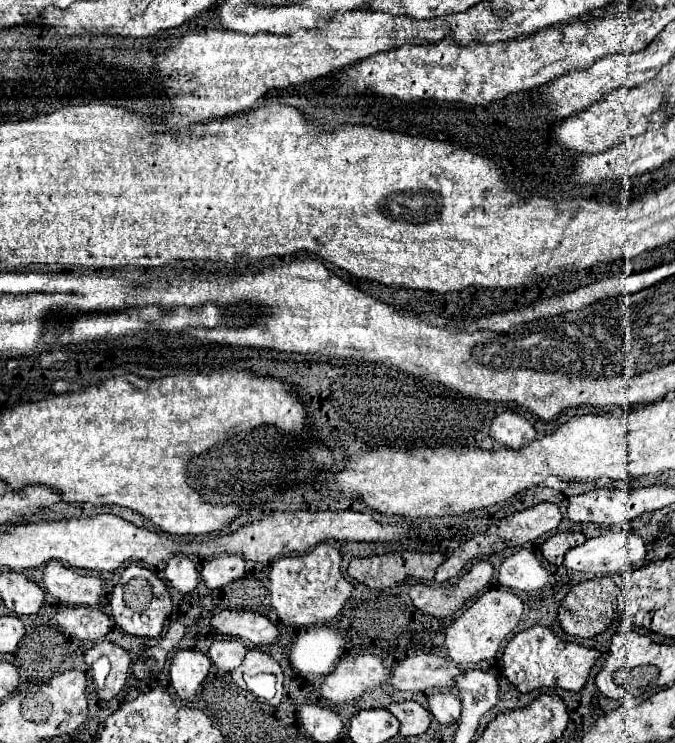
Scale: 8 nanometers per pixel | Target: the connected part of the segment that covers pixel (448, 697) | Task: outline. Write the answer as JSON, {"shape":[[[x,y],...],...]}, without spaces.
{"shape":[[[435,692],[429,698],[429,712],[441,724],[453,724],[461,716],[461,700],[451,692]]]}

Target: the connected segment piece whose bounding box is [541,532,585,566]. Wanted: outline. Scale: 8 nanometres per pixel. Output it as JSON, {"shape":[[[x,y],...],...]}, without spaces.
{"shape":[[[563,532],[563,534],[555,534],[551,538],[545,540],[545,544],[541,546],[541,552],[545,556],[545,560],[549,560],[551,564],[563,564],[565,552],[581,546],[585,542],[585,536],[581,532]]]}

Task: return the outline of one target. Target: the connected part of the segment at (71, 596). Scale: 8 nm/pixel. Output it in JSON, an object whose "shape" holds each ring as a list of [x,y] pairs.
{"shape":[[[49,562],[43,568],[43,590],[69,606],[97,604],[103,594],[103,580],[97,576],[83,576],[59,562]]]}

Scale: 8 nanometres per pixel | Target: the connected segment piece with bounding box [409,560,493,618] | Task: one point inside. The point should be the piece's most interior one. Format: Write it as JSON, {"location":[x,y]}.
{"location":[444,601]}

